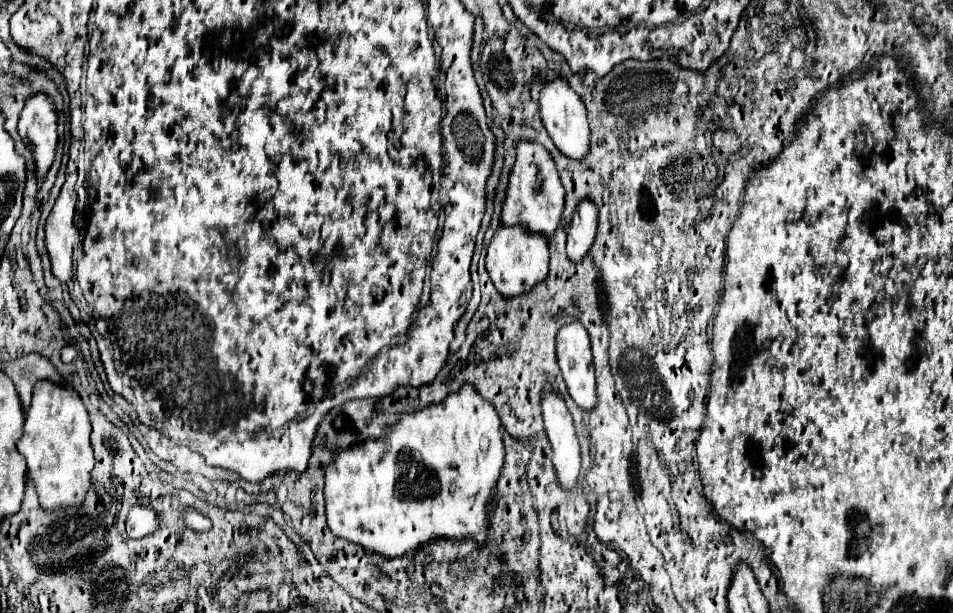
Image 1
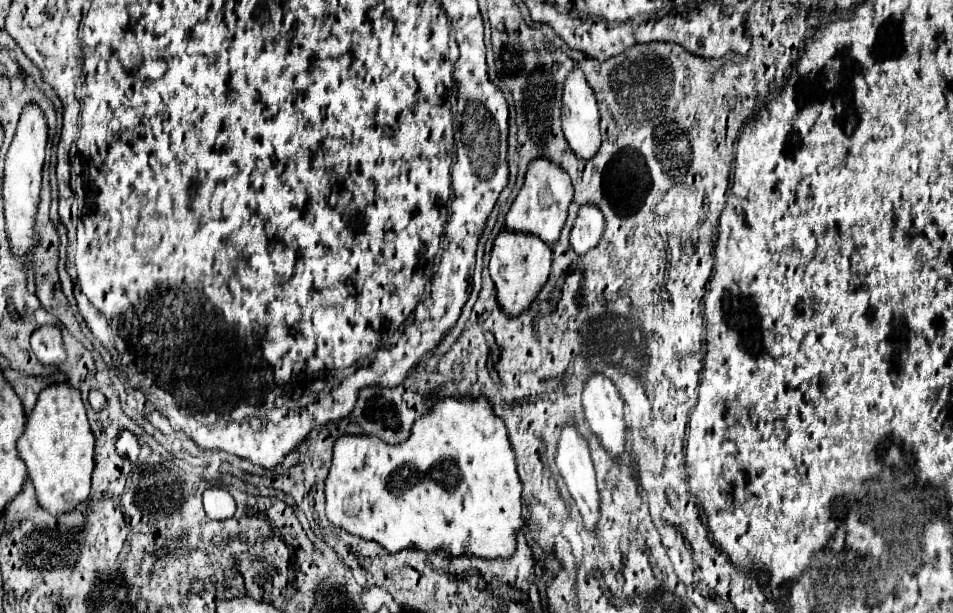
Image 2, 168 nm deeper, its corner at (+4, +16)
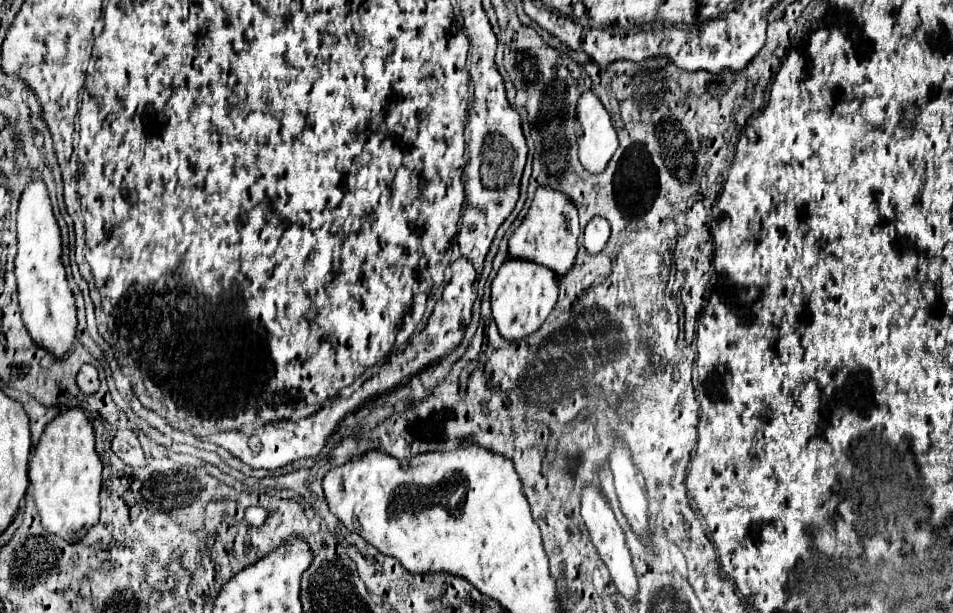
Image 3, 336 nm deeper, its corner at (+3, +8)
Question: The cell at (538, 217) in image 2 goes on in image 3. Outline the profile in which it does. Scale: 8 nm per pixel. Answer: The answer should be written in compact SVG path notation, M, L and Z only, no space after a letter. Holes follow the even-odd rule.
M541 186L541 188L537 188L531 208L525 214L521 226L509 238L509 256L533 260L537 264L551 268L555 274L561 276L573 266L579 234L581 234L581 230L579 230L579 220L577 220L577 208L569 200L569 196L565 196L563 192L557 192L553 188Z

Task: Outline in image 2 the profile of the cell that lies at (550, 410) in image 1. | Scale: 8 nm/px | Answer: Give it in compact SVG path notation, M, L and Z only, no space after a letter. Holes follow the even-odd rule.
M566 426L562 430L562 436L560 436L560 442L558 442L558 452L556 452L556 466L558 466L558 470L564 478L570 494L574 496L574 500L578 504L578 510L584 518L584 528L588 532L596 532L598 522L600 522L600 494L598 494L596 474L594 474L588 442L580 436L580 432L574 426Z

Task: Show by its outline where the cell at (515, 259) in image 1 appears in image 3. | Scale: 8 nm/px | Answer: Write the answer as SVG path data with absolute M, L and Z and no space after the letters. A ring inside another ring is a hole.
M505 260L491 284L491 308L499 334L507 340L523 340L537 332L557 302L557 276L553 270L527 260Z

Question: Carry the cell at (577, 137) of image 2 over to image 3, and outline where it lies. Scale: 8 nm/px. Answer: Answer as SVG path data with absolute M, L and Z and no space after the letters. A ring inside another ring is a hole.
M593 90L583 92L577 100L577 120L583 130L583 134L577 138L579 162L587 172L603 172L619 142L611 116Z

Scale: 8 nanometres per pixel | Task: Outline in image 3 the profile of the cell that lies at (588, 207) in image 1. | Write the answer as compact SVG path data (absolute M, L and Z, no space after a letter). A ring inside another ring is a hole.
M593 218L583 232L583 246L589 254L597 254L605 248L609 238L609 222L605 218Z

